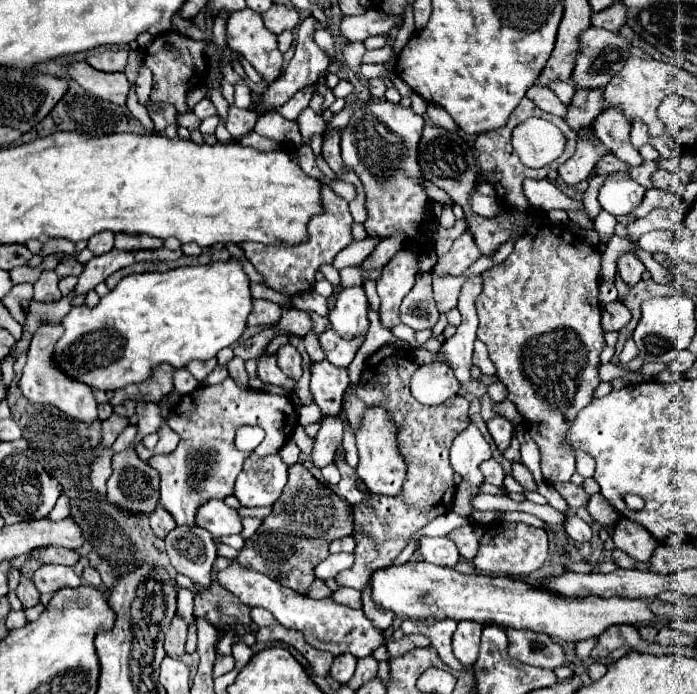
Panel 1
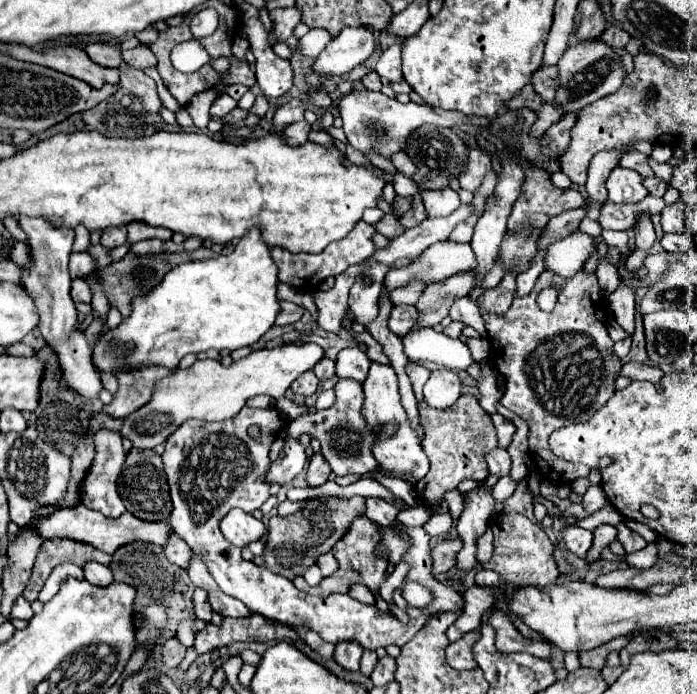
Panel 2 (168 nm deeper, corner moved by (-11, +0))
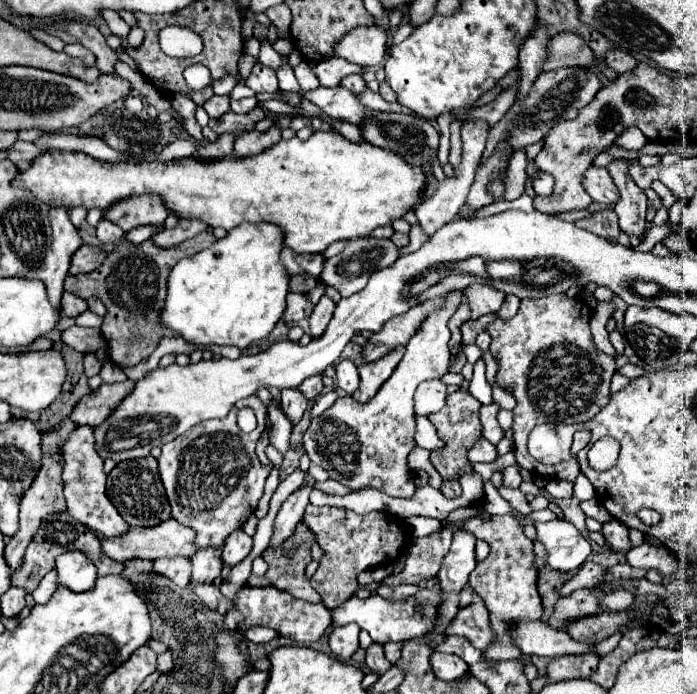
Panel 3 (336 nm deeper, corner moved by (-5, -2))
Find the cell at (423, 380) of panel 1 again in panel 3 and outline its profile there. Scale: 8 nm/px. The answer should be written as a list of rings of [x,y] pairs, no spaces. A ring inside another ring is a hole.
[[[429,379],[421,383],[415,391],[415,413],[417,415],[431,415],[437,413],[445,405],[447,387],[439,379]]]

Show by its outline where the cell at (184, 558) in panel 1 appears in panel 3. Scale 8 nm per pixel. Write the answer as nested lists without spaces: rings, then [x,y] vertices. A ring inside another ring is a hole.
[[[253,627],[253,629],[247,629],[247,639],[261,645],[261,643],[269,643],[277,637],[277,633],[273,629],[267,629],[267,627]]]

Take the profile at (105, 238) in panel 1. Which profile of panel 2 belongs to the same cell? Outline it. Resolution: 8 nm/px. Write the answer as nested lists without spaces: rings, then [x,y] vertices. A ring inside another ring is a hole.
[[[111,227],[111,229],[105,229],[101,235],[101,245],[107,249],[113,249],[113,247],[119,247],[125,243],[127,243],[127,229],[125,227]]]

